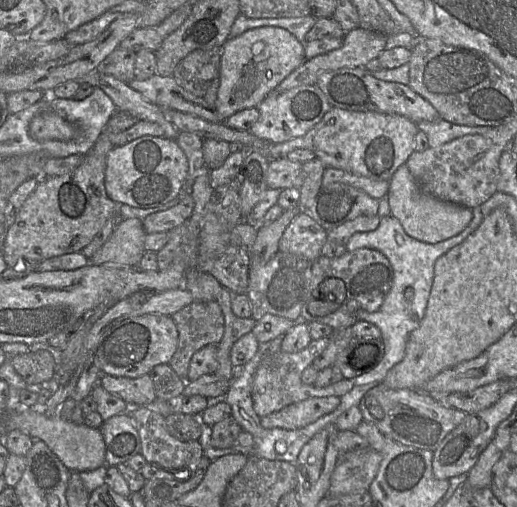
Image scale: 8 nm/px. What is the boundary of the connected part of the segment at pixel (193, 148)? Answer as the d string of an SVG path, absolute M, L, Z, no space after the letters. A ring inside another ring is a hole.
M179 132L176 142L183 150L188 160L188 174L182 191L178 194L178 198L184 198L190 195L191 186L195 178L201 173L205 167L205 161L202 154L203 140L197 135L189 132Z

